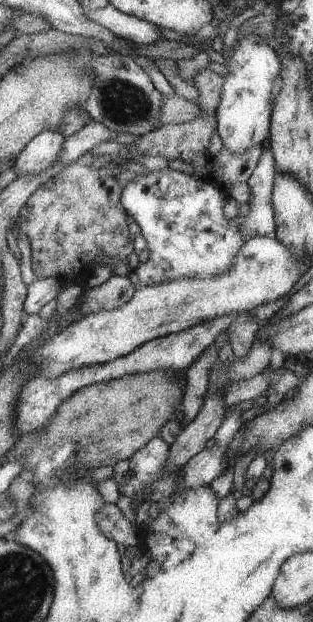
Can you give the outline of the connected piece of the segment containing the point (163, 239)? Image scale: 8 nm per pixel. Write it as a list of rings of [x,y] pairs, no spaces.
[[[168,167],[165,170],[149,170],[146,174],[135,174],[135,178],[125,184],[121,190],[119,198],[121,206],[131,218],[134,218],[149,251],[149,260],[140,264],[128,276],[133,282],[135,289],[167,282],[167,280],[179,280],[179,278],[213,278],[217,274],[227,272],[233,262],[237,252],[246,240],[239,234],[238,226],[224,214],[225,204],[228,200],[223,194],[223,190],[218,191],[215,184],[205,182],[193,175],[184,174],[182,171],[173,171]]]

